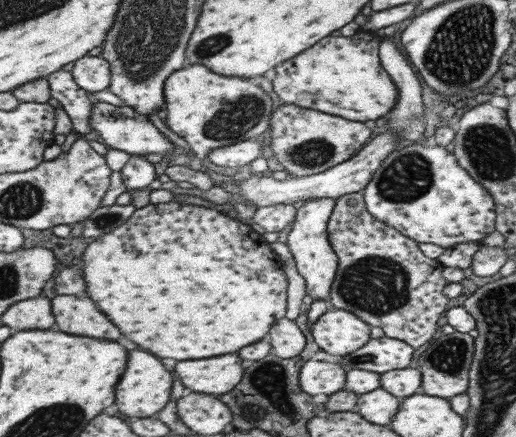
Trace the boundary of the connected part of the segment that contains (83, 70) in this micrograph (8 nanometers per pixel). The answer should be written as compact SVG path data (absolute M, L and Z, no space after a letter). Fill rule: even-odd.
M86 56L75 62L72 75L79 87L92 94L110 88L113 70L106 58Z

